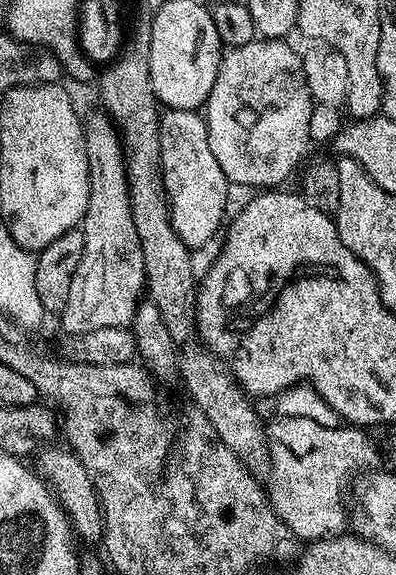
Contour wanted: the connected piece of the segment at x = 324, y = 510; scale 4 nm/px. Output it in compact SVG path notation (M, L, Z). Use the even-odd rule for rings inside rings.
M304 417L276 418L266 426L267 445L271 449L269 478L275 484L269 489L269 500L275 514L291 530L292 538L300 537L303 543L342 534L347 525L342 481L355 465L367 469L378 463L379 449L374 439L359 427L332 427Z

